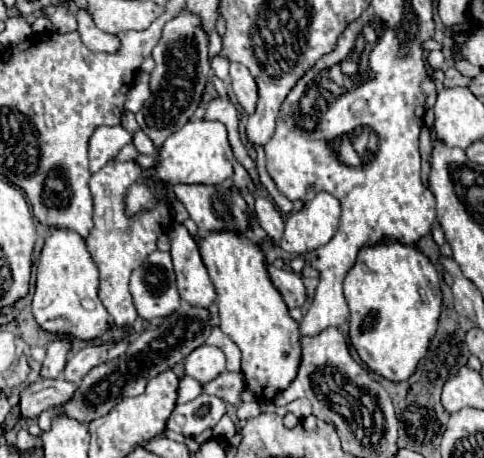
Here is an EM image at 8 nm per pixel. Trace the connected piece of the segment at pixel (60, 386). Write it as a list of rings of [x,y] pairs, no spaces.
[[[38,379],[20,393],[22,417],[36,417],[46,409],[62,407],[78,389],[78,383],[66,379]]]

